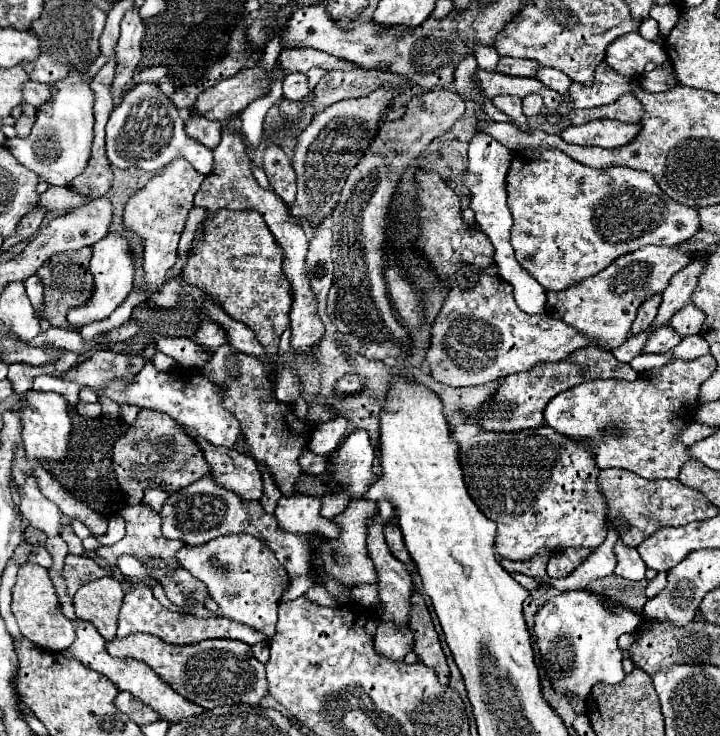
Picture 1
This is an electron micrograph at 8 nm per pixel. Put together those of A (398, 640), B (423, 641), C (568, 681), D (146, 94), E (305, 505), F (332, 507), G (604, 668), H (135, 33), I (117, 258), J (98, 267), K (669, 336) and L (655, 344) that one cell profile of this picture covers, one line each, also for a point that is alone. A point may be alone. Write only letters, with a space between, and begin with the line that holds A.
A
B
C G
D
E
F
H
I J
K L

